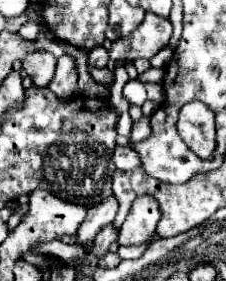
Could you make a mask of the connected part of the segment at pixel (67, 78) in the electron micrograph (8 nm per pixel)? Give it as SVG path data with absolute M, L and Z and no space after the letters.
M62 55L56 65L56 75L48 83L48 89L54 91L58 97L68 99L74 97L78 91L78 69L76 69L76 59L70 55Z

